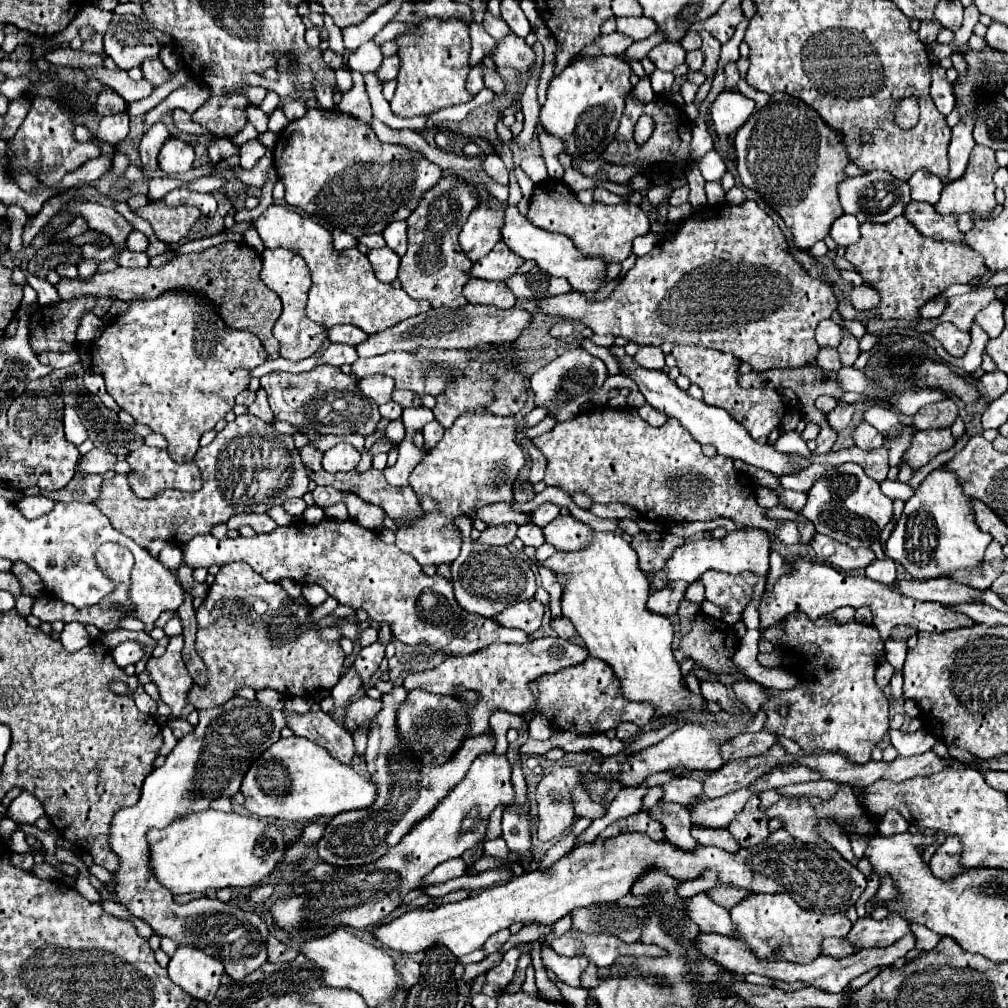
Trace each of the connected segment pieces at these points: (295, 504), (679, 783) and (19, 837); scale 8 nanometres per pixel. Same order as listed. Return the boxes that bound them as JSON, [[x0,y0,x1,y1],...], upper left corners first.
[[283,499,305,515],[663,777,701,805],[9,829,35,855]]

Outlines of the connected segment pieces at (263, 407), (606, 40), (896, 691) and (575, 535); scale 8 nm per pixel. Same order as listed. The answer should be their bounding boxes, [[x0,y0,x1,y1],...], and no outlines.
[[249,389,275,423],[585,31,633,57],[890,671,903,699],[543,515,593,551]]

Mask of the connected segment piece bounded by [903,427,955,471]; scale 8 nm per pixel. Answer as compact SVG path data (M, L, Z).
M925 429L925 431L917 431L911 439L909 449L903 455L903 461L911 467L911 469L919 469L923 465L927 465L935 455L939 455L941 451L947 451L955 445L955 439L951 435L951 429Z

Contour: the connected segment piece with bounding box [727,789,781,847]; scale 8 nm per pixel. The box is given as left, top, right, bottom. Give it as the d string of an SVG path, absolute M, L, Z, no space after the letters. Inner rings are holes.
M775 789L761 791L759 795L753 796L750 801L747 801L743 811L727 827L741 847L753 847L753 845L767 839L767 835L769 835L769 829L767 829L769 817L765 815L765 811L781 799L779 795L781 793L777 793ZM761 807L765 807L765 811Z

